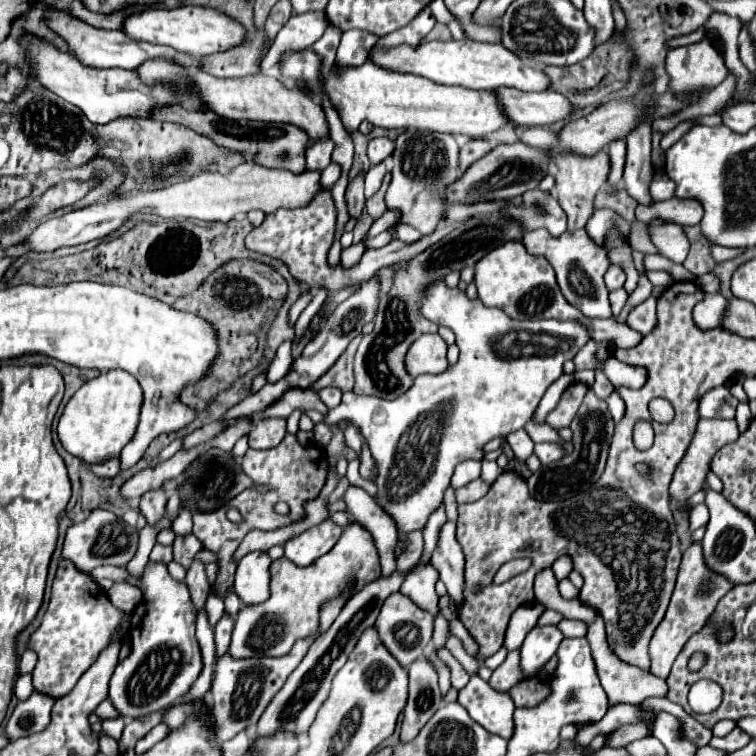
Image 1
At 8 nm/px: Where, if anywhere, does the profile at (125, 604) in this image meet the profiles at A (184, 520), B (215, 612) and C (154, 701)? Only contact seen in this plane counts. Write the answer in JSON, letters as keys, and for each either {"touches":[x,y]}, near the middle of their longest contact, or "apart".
{"A":"apart","B":"apart","C":{"touches":[134,587]}}

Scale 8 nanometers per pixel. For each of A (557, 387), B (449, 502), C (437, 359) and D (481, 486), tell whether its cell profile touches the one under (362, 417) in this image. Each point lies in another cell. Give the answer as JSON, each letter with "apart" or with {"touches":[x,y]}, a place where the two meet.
{"A":{"touches":[545,392]},"B":{"touches":[443,494]},"C":{"touches":[432,373]},"D":{"touches":[485,481]}}

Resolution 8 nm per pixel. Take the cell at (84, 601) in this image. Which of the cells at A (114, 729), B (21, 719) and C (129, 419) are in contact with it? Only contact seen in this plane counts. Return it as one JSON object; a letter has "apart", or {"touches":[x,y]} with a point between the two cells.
{"A":"apart","B":{"touches":[45,694]},"C":"apart"}

